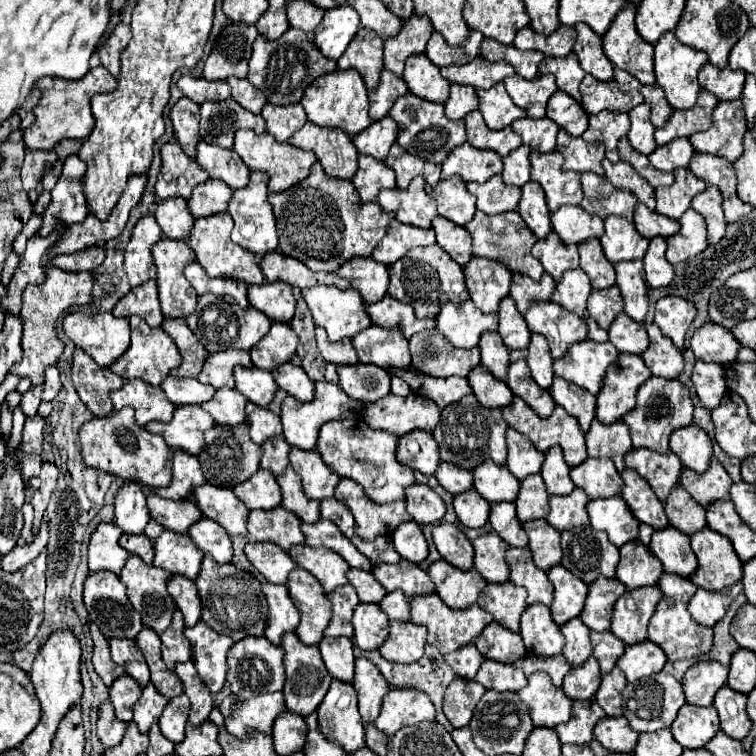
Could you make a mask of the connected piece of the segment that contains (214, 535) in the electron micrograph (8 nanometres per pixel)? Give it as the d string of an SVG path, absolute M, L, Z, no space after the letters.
M207 518L197 520L197 522L189 528L189 538L191 538L205 554L211 554L211 556L215 558L215 562L219 562L219 564L231 562L233 548L231 548L229 534L227 534L219 524L215 524L213 520L207 520Z

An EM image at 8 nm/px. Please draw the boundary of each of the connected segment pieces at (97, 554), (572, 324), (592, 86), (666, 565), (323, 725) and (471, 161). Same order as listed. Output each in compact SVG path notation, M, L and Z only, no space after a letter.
M101 522L97 526L89 542L89 570L91 572L105 570L105 568L115 574L121 572L121 568L125 566L129 558L127 550L119 546L121 534L123 530L113 522Z
M553 302L531 304L531 308L525 312L525 320L531 332L539 332L549 340L551 356L555 360L561 358L571 344L587 338L585 320L571 316L571 312Z
M589 74L583 78L579 92L583 98L581 106L585 106L587 114L599 114L601 110L629 112L643 102L643 96L639 92L621 92L615 80L599 82Z
M669 526L663 530L655 530L649 550L661 560L665 572L689 578L697 568L697 560L691 552L689 538L683 536L683 532L679 532L677 528Z
M333 680L317 714L319 730L325 738L339 742L349 754L365 746L365 732L357 710L357 692L351 682Z
M461 144L455 148L447 160L441 164L441 178L449 176L461 176L465 182L485 182L495 174L501 174L503 162L497 152L491 150L479 150L471 144Z

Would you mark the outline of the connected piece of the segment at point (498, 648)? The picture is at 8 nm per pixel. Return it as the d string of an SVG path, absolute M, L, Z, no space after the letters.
M499 622L487 624L487 628L483 628L483 632L477 636L475 646L483 656L503 664L511 664L517 658L525 656L521 636L517 632L503 628Z

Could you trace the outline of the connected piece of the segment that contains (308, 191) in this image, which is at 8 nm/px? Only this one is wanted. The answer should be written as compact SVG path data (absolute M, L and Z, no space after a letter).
M319 162L311 166L311 174L299 184L285 192L269 194L269 204L277 218L277 250L301 260L313 272L337 272L353 256L371 256L395 216L381 210L377 202L363 204L351 180L327 178Z

